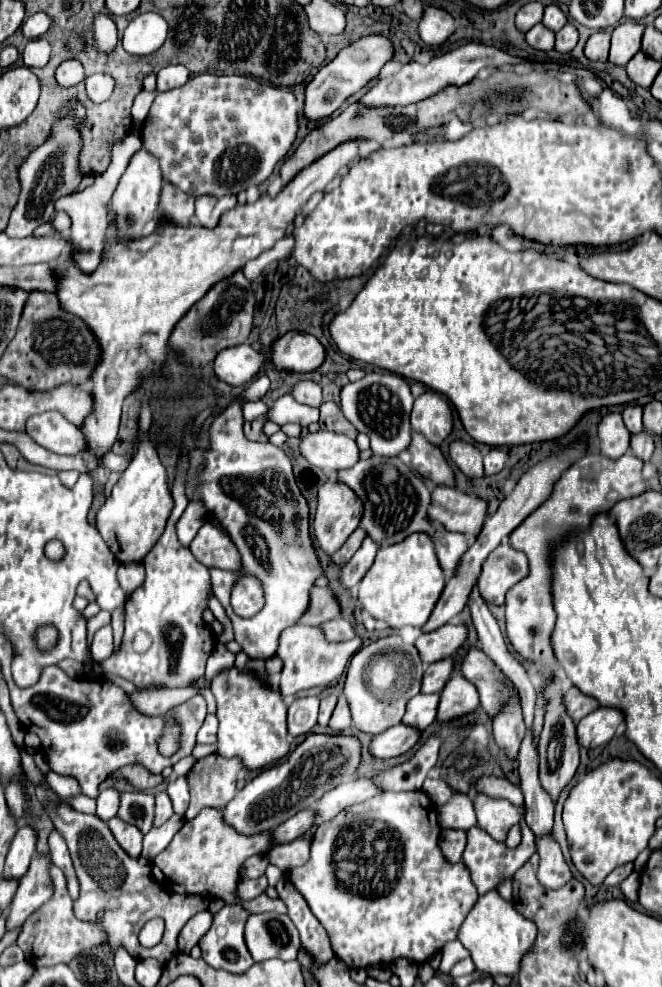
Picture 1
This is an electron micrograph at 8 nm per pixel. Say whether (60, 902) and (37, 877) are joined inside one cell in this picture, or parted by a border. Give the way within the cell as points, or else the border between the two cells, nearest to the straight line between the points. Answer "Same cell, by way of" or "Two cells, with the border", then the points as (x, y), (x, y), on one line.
Two cells, with the border (21, 927), (26, 918), (32, 912), (41, 908), (42, 904), (45, 904), (54, 893), (53, 884), (48, 872), (50, 862)

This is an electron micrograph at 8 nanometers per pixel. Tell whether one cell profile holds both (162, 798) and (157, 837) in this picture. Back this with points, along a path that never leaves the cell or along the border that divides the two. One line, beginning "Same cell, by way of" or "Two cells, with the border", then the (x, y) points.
Two cells, with the border (153, 827), (162, 826), (162, 824), (164, 824), (164, 822), (167, 822), (175, 813)

